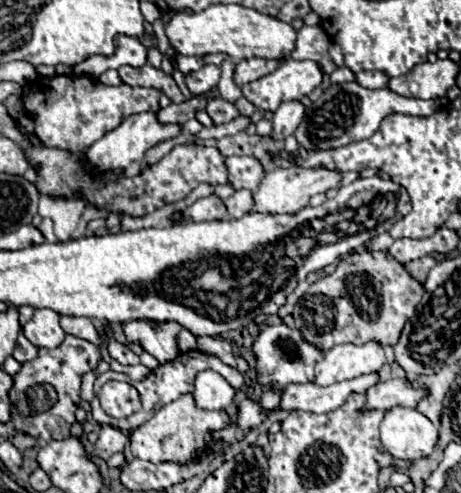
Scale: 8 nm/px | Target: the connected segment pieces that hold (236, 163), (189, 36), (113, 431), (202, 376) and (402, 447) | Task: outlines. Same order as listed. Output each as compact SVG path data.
M228 157L228 181L232 183L234 189L250 189L254 191L262 177L264 177L264 167L256 157Z
M210 5L200 13L178 11L166 25L166 37L176 51L176 55L208 55L208 53L228 53L236 61L264 57L290 57L296 31L282 21L276 21L270 15L262 15L256 9L242 5Z
M102 425L100 437L98 437L98 441L96 441L96 453L98 453L104 461L108 461L114 453L124 451L126 443L128 443L128 437L126 437L120 429L110 427L110 425Z
M204 371L196 375L194 399L202 409L228 409L234 403L234 395L236 389L218 373Z
M392 407L380 423L380 441L396 457L416 461L432 453L438 429L432 421L412 407Z

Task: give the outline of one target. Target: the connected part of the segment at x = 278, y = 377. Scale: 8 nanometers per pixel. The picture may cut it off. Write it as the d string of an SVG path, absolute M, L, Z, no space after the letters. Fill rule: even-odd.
M286 323L266 325L252 343L252 355L256 359L256 379L260 385L284 389L290 383L314 381L314 365L322 361L324 353L302 337L302 331Z

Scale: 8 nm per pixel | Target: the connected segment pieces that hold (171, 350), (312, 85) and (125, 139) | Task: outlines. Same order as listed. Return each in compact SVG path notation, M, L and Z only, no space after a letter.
M126 321L124 331L130 341L138 341L160 363L168 363L180 353L176 345L176 335L180 331L178 323L170 321L154 329L150 323L144 321Z
M288 59L280 69L242 85L242 95L262 111L276 111L282 101L302 99L322 83L322 71L314 61Z
M152 111L136 113L136 115L126 117L120 123L120 127L116 127L114 131L106 133L100 141L96 141L94 145L90 145L84 151L84 155L86 155L86 159L88 159L88 163L90 163L90 167L92 167L94 173L102 173L108 167L110 169L126 169L134 161L140 163L142 157L144 157L144 153L150 147L154 147L154 145L158 145L162 141L168 141L168 139L178 137L180 131L182 131L182 127L176 125L176 123L160 123L158 117L156 117L156 113L152 113Z

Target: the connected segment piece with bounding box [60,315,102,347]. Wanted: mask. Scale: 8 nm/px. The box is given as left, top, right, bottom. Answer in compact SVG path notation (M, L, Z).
M60 315L60 325L62 325L62 329L64 329L66 333L72 333L72 331L74 331L72 335L82 337L82 339L88 339L88 341L92 341L94 345L102 347L102 341L100 341L100 337L98 337L98 333L96 333L92 321L88 321L86 317Z

